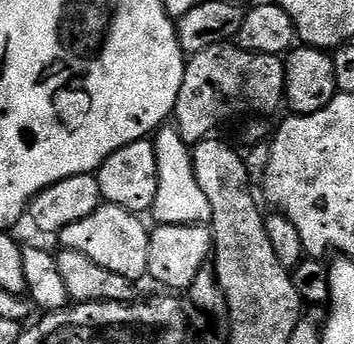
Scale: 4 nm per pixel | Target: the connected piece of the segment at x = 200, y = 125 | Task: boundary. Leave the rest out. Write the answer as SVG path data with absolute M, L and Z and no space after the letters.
M220 42L211 48L203 48L203 52L192 55L186 61L183 84L179 88L179 96L171 118L182 140L196 144L210 137L214 132L220 131L217 129L232 118L245 120L250 116L269 116L265 114L275 113L284 102L285 63L278 55L247 52L239 45Z

